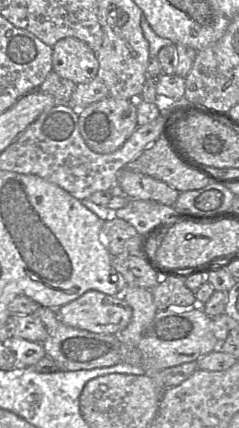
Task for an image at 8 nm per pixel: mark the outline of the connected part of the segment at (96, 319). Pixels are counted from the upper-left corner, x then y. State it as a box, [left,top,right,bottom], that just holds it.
[59,290,132,334]

